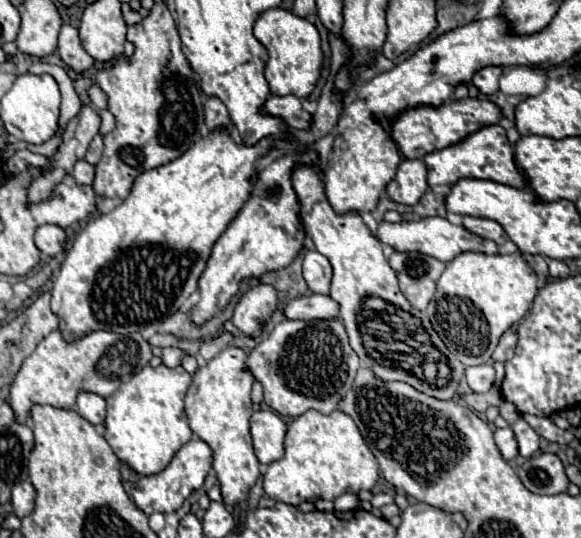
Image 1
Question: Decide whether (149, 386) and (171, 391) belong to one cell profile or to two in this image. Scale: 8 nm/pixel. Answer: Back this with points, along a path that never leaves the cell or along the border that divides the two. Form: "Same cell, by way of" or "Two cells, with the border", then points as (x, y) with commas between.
Same cell, by way of (161, 382)

